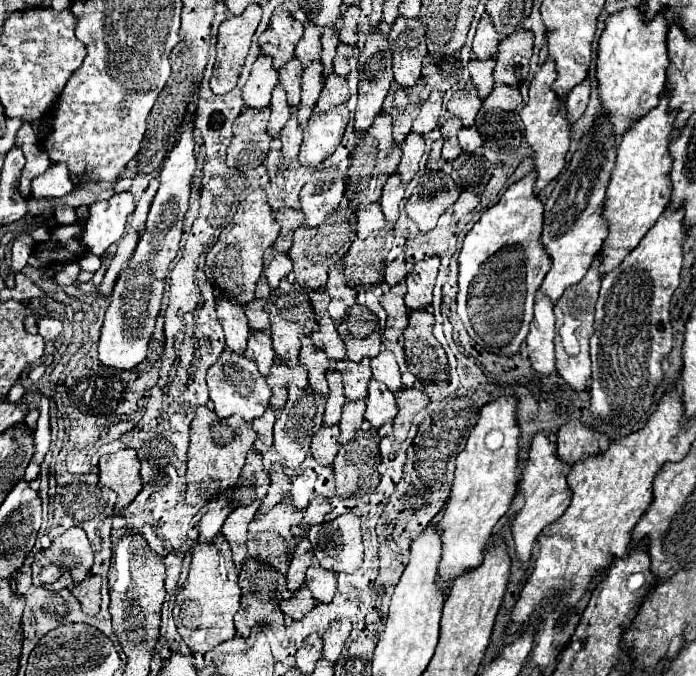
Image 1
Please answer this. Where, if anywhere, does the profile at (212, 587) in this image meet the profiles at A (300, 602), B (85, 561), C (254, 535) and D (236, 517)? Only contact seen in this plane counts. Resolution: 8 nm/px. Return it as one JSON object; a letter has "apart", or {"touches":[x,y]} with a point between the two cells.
{"A":"apart","B":"apart","C":"apart","D":{"touches":[230,550]}}

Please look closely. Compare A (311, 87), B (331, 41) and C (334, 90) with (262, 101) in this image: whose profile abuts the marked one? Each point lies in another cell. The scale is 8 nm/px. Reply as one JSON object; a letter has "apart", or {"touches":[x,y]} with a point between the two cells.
{"A":"apart","B":"apart","C":"apart"}

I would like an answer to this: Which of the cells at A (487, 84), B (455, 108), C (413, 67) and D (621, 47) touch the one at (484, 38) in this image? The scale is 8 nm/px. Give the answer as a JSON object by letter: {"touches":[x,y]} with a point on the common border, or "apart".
{"A":{"touches":[484,60]},"B":"apart","C":"apart","D":"apart"}

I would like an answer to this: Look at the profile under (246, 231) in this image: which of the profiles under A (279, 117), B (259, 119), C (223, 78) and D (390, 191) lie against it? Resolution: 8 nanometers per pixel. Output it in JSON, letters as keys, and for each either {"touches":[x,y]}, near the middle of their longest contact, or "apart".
{"A":"apart","B":"apart","C":"apart","D":"apart"}

